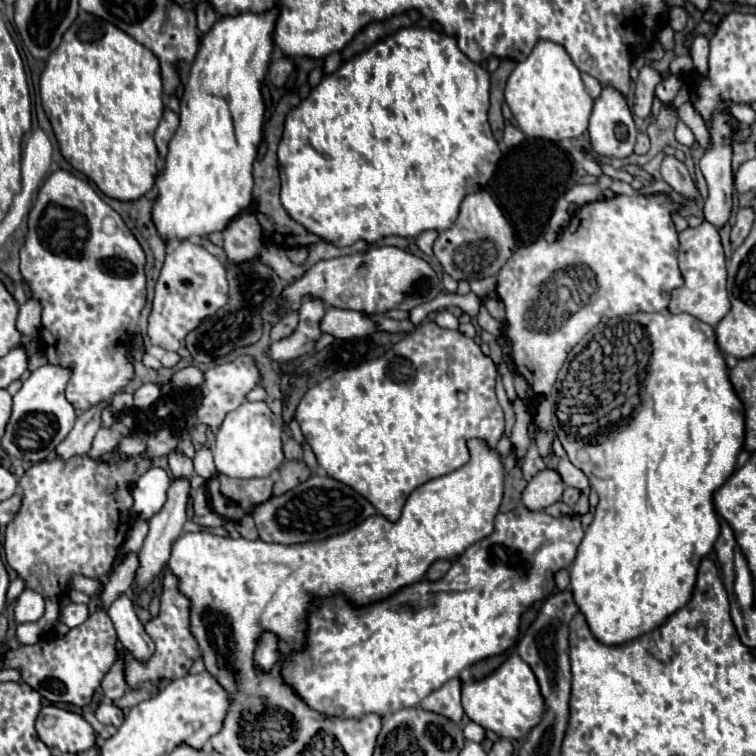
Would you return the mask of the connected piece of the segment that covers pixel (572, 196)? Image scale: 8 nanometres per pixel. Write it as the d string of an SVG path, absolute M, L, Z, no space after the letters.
M601 176L599 178L599 184L575 184L567 194L565 194L565 200L569 204L575 204L575 206L583 206L583 204L589 204L589 202L595 202L599 192L603 188L609 188L611 184L611 178L609 176Z

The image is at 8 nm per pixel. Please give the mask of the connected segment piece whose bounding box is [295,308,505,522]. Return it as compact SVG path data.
M325 308L325 314L321 318L321 330L331 334L331 332L337 332L337 330L387 330L387 332L409 332L407 338L403 338L401 342L397 342L387 354L383 354L379 360L375 362L365 362L357 368L349 368L349 370L341 370L341 372L335 372L331 378L311 386L297 410L295 410L295 420L299 422L301 426L301 432L305 436L305 440L309 442L309 446L313 448L315 456L317 456L317 462L319 466L323 466L327 470L329 476L333 476L335 480L341 480L343 484L349 484L355 492L361 492L361 496L365 496L377 510L379 514L383 514L387 520L391 522L397 522L399 516L401 516L401 510L403 510L403 504L407 500L407 496L419 488L421 484L429 482L431 478L439 478L439 476L445 476L461 466L465 466L469 462L469 448L467 448L467 440L471 438L477 438L477 440L483 440L491 450L497 446L499 438L503 436L503 428L505 428L505 420L503 420L503 408L499 406L497 402L497 396L495 396L495 382L497 382L497 368L495 368L495 362L491 360L491 356L485 356L479 348L479 344L471 338L467 338L465 334L461 334L459 330L447 330L447 328L441 328L437 326L437 322L425 322L421 328L415 330L415 326L409 322L409 320L389 320L389 318L383 318L381 314L373 314L373 316L365 316L363 312L355 312L355 310L341 310L341 308Z

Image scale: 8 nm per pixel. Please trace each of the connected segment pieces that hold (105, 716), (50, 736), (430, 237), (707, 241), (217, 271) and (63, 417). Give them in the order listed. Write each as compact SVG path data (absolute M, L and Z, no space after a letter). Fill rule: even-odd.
M109 700L101 702L101 706L97 708L95 716L97 716L97 720L99 720L101 724L113 724L115 728L119 728L121 722L123 722L123 718L125 718L123 710L117 708L117 706L115 706L113 702L109 702Z
M47 704L41 708L35 722L39 738L49 748L59 748L61 752L85 752L95 744L95 730L83 716Z
M425 230L417 236L417 246L421 252L425 252L427 256L433 256L433 242L437 238L437 232L435 230Z
M703 220L697 228L685 228L679 232L679 268L683 272L685 284L677 290L673 290L673 300L669 304L669 312L673 314L693 314L695 318L707 322L709 326L715 326L729 310L731 302L727 296L725 280L727 280L727 268L725 268L725 252L721 246L721 236L713 224Z
M193 240L181 242L165 258L163 270L155 284L153 310L149 316L149 338L153 346L165 350L179 350L185 336L201 324L207 316L215 314L227 302L227 276L225 266Z
M45 364L31 372L21 390L13 396L13 414L1 438L3 448L13 460L27 460L31 464L51 458L57 444L65 440L75 424L75 408L65 398L65 386L71 378L71 368Z

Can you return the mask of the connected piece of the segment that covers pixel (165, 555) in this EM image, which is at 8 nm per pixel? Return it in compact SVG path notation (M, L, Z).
M173 478L169 490L167 490L167 502L163 504L163 508L149 520L149 534L141 546L141 550L137 552L137 558L139 558L139 568L135 572L135 578L133 578L133 594L139 596L149 584L153 584L153 580L163 572L163 568L167 566L169 562L169 556L171 556L171 550L173 550L173 542L181 536L181 530L183 530L183 524L187 522L187 516L185 516L185 506L187 506L187 500L191 498L191 484L187 478Z

